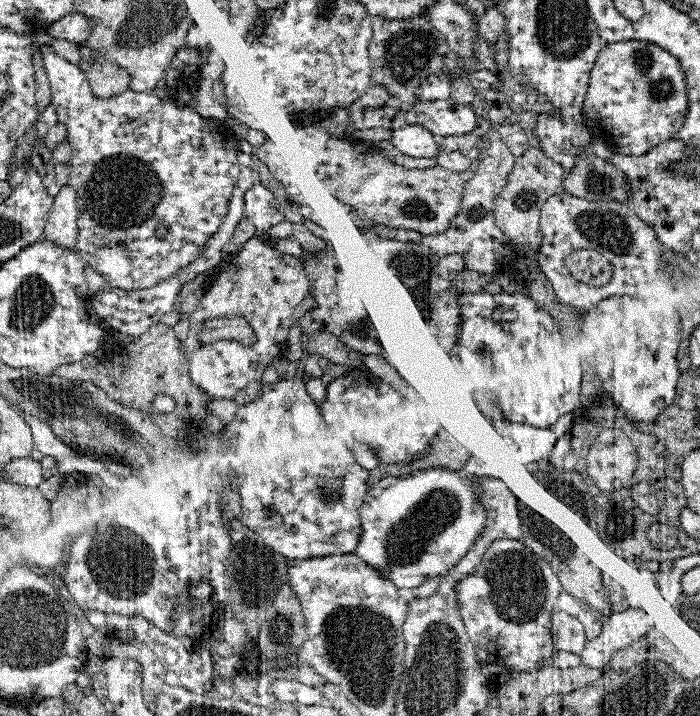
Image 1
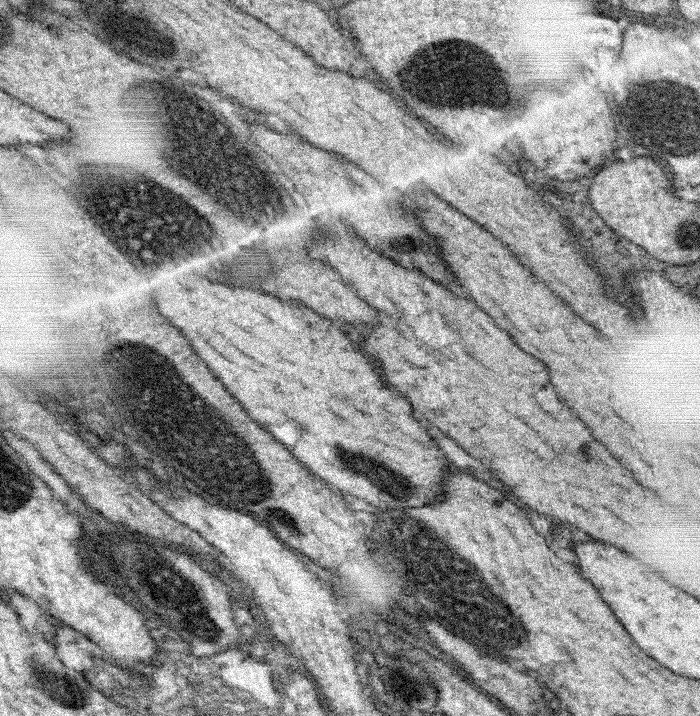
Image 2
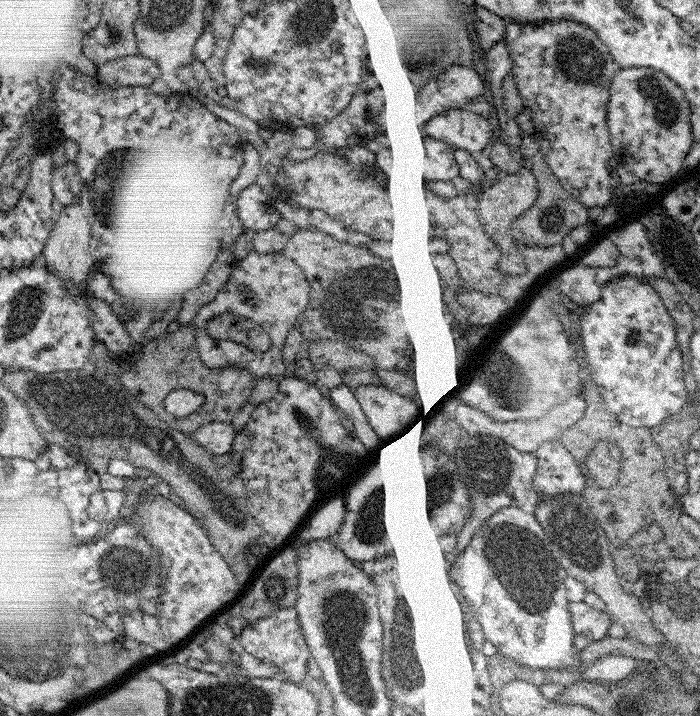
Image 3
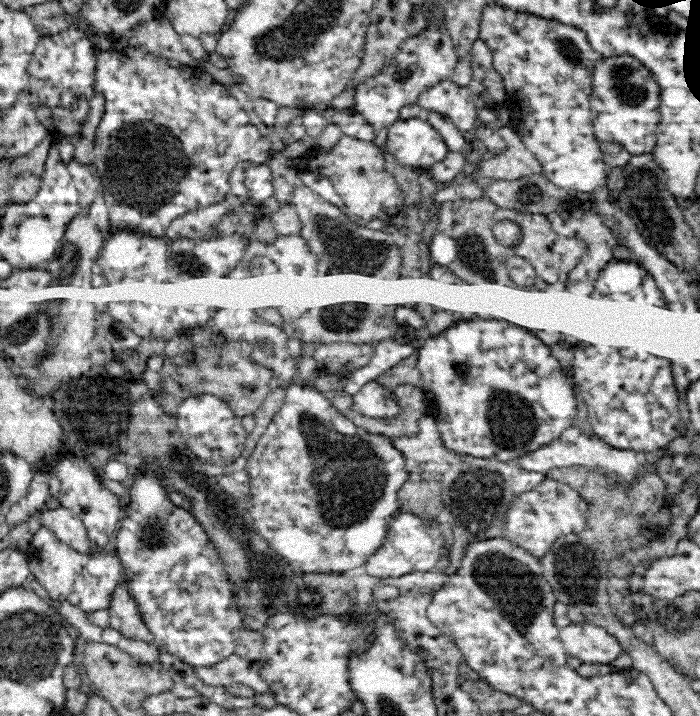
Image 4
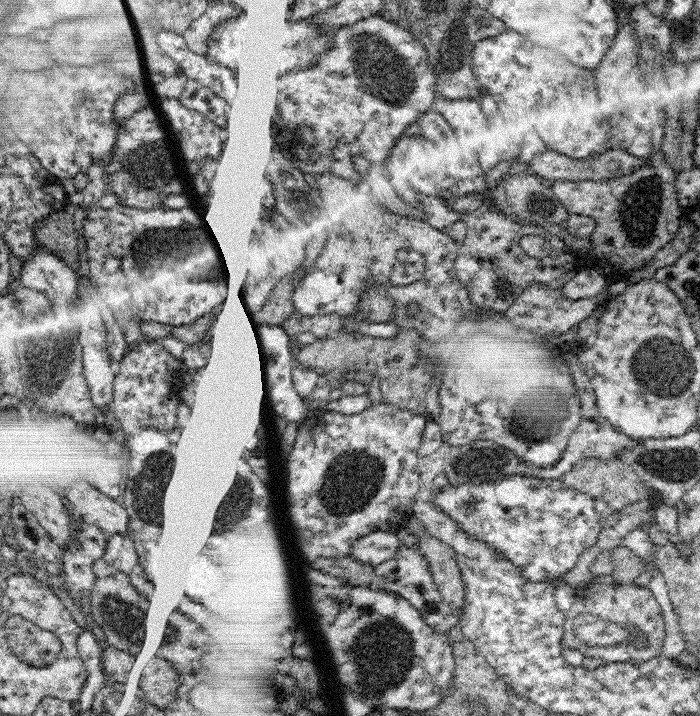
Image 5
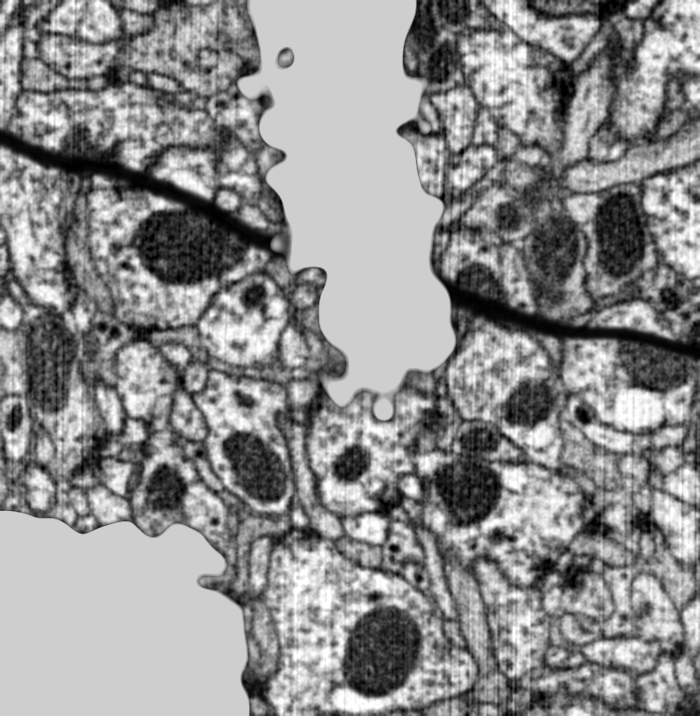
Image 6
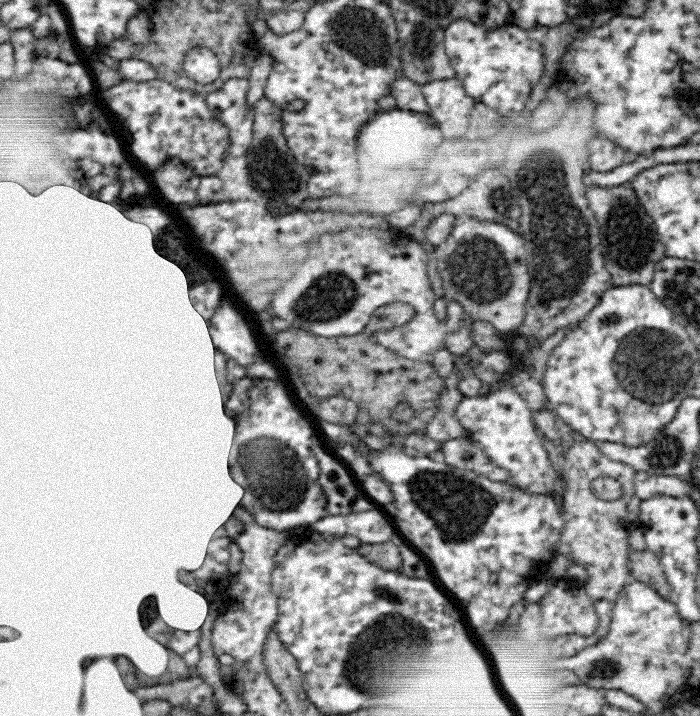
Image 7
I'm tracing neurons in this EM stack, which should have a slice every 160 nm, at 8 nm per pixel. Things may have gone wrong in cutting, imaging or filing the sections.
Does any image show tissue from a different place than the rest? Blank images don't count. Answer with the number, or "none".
2

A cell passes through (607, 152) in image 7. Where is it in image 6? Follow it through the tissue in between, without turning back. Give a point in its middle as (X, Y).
(605, 147)

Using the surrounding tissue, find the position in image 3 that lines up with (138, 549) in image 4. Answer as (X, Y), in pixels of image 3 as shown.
(138, 540)

